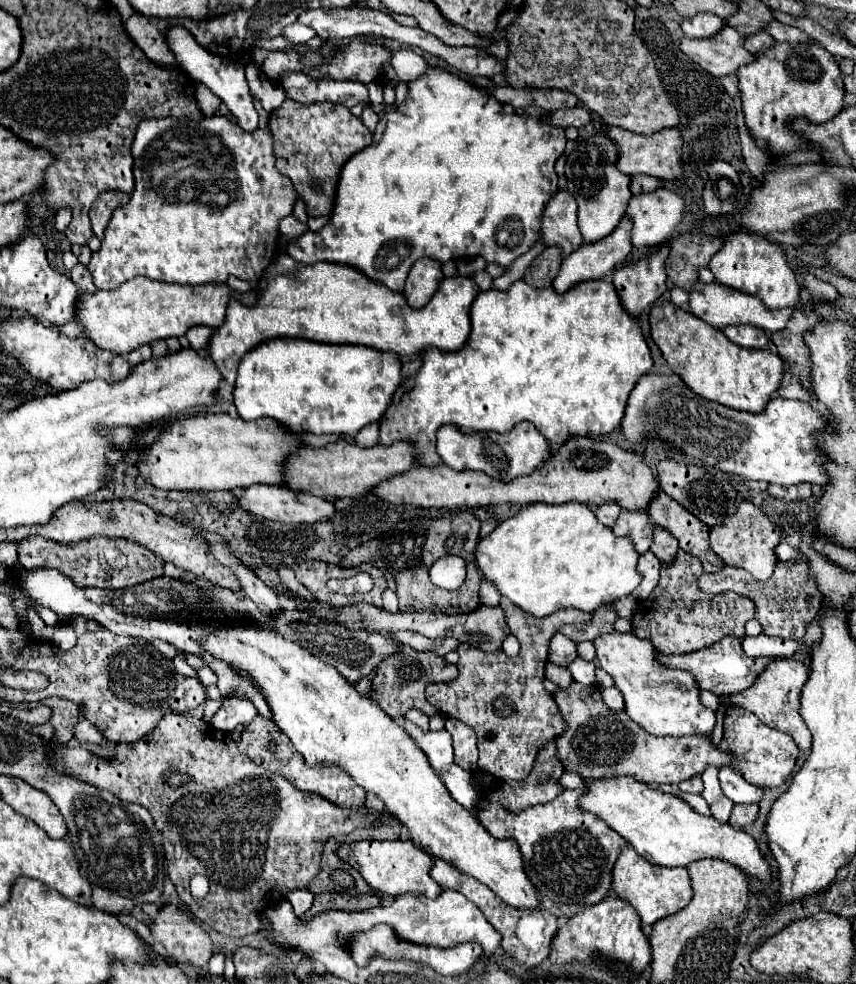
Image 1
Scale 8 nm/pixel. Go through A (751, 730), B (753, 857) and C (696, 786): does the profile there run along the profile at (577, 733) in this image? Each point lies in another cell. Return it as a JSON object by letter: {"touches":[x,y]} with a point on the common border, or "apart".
{"A":{"touches":[725,753]},"B":{"touches":[623,776]},"C":{"touches":[688,777]}}

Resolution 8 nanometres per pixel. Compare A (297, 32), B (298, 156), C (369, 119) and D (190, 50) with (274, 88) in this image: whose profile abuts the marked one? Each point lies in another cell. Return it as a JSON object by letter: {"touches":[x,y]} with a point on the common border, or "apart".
{"A":"apart","B":{"touches":[279,106]},"C":{"touches":[282,88]},"D":{"touches":[247,82]}}

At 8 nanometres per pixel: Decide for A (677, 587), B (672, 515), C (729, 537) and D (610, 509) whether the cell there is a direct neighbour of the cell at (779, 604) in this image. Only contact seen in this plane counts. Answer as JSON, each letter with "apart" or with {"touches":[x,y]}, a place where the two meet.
{"A":{"touches":[727,590]},"B":{"touches":[715,571]},"C":{"touches":[750,573]},"D":"apart"}

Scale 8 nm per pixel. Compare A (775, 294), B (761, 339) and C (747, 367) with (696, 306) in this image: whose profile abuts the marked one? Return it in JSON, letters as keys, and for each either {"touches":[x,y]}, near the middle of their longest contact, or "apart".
{"A":{"touches":[753,295]},"B":{"touches":[749,325]},"C":{"touches":[703,319]}}

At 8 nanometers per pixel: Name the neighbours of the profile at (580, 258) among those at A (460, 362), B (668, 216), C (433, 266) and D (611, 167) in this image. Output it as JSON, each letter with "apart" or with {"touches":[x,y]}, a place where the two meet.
{"A":{"touches":[577,283]},"B":{"touches":[631,231]},"C":"apart","D":{"touches":[607,234]}}

